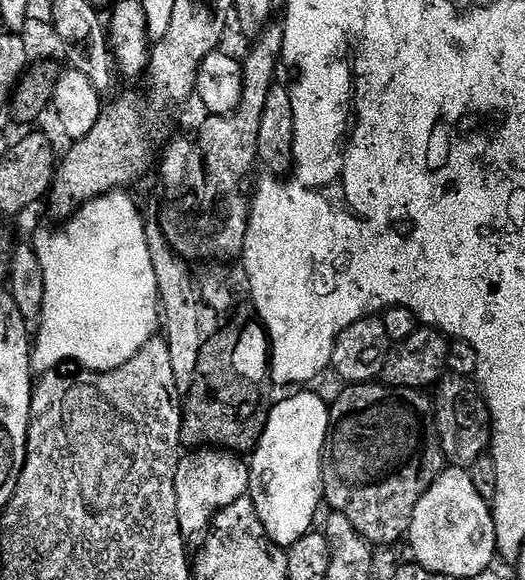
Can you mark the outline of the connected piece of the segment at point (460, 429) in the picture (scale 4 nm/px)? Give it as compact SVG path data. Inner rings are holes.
M445 376L435 386L435 422L439 427L441 450L445 454L446 463L454 467L471 468L479 457L483 457L490 449L493 440L493 417L489 415L489 406L485 402L484 393L473 394L473 386L465 378Z

